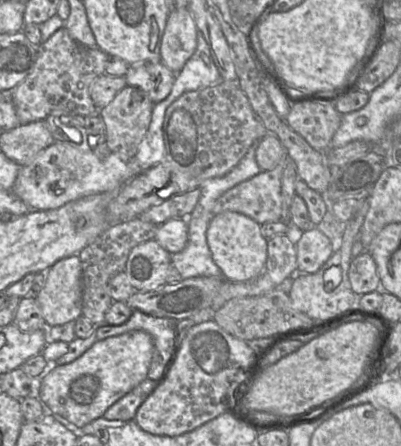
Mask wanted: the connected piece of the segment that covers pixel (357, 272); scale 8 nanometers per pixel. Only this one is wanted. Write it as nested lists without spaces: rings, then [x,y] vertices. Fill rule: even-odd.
[[[368,251],[351,260],[348,278],[353,292],[357,295],[381,290],[376,263]]]

